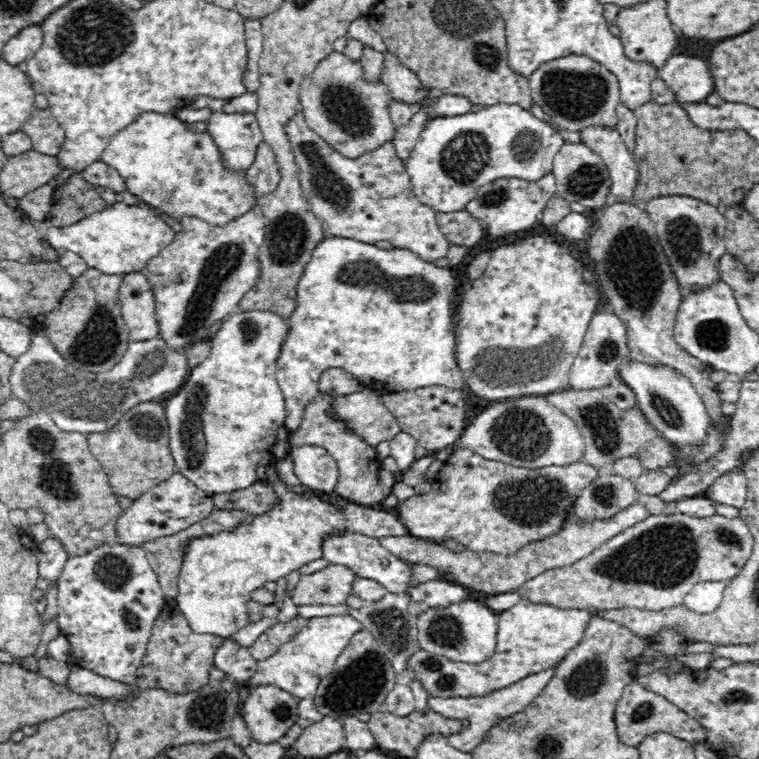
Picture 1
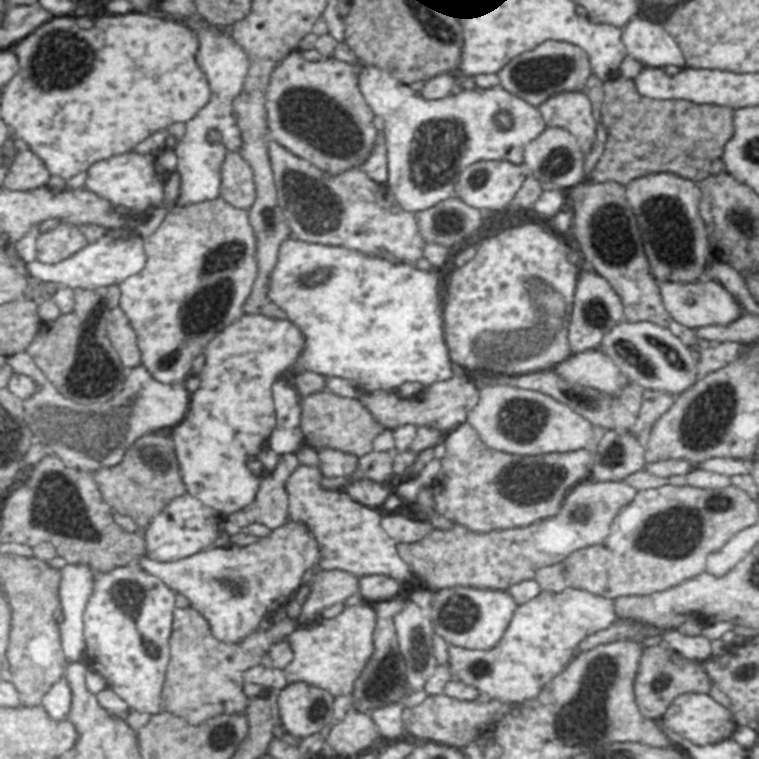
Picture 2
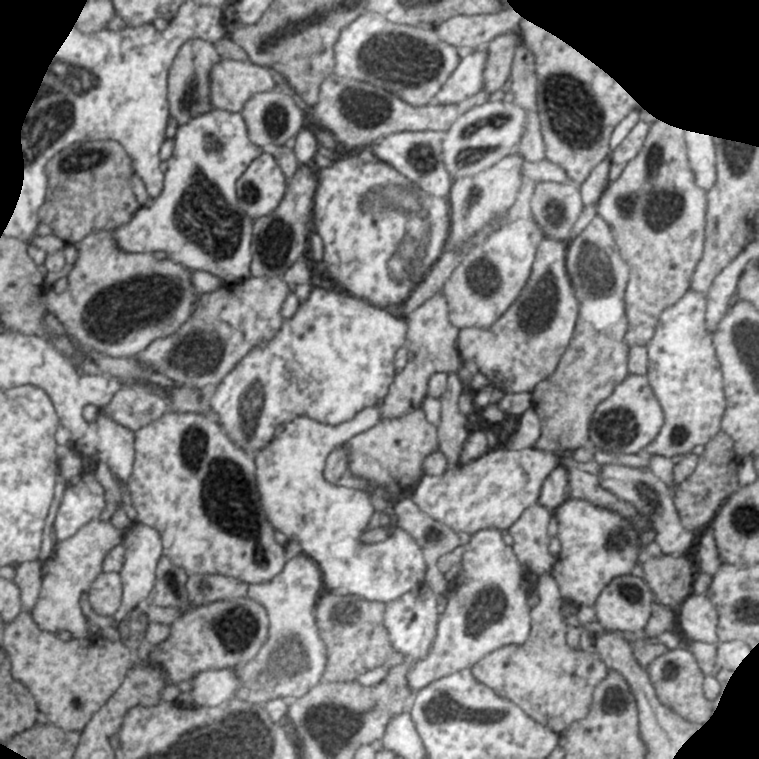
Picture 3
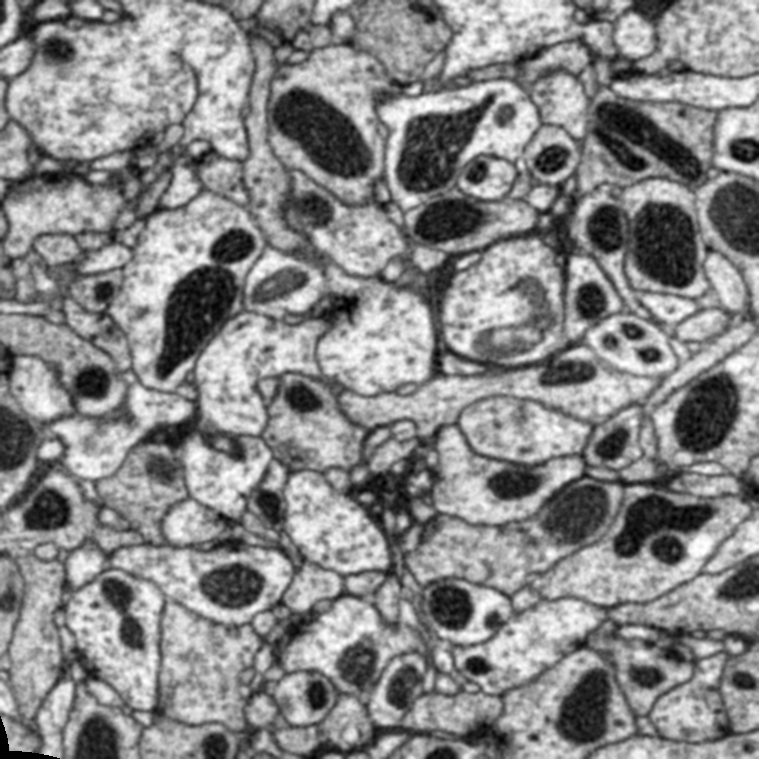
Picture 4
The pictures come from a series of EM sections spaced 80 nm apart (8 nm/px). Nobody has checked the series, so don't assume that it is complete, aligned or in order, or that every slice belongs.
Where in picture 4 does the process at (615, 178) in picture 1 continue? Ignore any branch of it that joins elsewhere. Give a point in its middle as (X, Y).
(562, 101)

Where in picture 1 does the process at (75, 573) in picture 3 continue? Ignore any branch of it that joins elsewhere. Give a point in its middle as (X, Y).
(24, 174)

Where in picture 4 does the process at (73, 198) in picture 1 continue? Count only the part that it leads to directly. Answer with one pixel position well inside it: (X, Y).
(56, 250)

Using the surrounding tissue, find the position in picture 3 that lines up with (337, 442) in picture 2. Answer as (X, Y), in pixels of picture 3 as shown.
(413, 447)

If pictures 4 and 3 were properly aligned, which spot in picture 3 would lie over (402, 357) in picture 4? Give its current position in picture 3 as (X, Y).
(371, 349)

